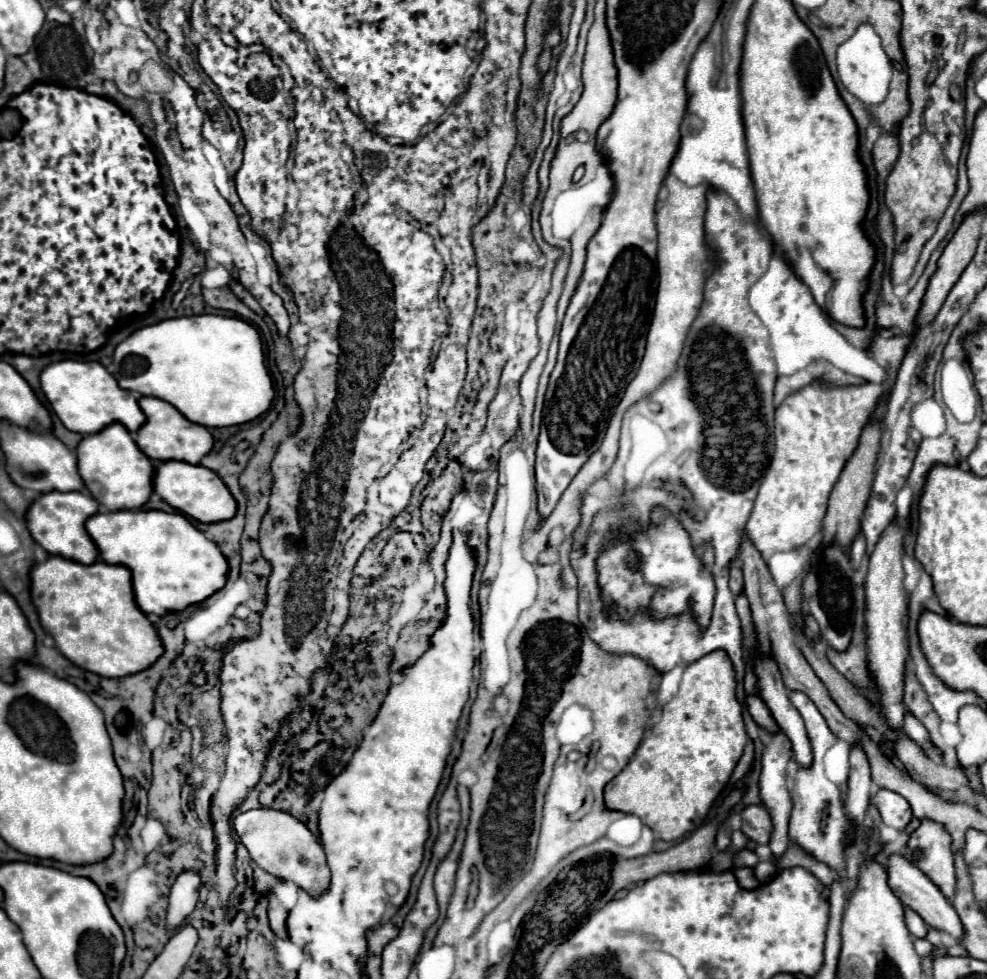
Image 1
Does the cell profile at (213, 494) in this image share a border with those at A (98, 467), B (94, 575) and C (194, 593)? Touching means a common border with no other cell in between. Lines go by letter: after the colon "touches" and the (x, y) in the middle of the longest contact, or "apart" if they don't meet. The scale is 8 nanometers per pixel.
A: touches (153, 478)
B: apart
C: touches (185, 515)

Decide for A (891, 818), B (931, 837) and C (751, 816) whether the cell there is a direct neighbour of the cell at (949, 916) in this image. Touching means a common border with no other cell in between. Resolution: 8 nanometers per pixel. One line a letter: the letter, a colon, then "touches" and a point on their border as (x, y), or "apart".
A: apart
B: touches (926, 876)
C: apart

